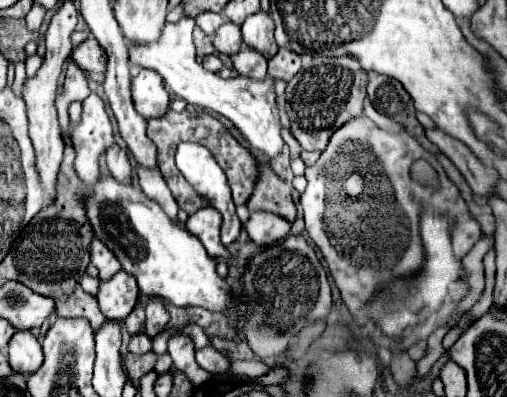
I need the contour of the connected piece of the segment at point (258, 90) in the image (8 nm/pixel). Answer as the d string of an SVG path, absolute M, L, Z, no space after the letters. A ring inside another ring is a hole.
M184 17L178 23L166 23L158 41L152 41L148 45L136 45L134 41L128 41L130 61L138 67L154 69L156 73L160 73L171 99L178 95L192 105L224 115L234 123L234 127L242 133L242 137L250 143L254 151L262 153L268 161L276 159L282 153L284 139L280 137L280 117L274 101L276 95L272 79L270 77L264 81L256 81L250 77L222 79L220 75L206 71L196 61L196 47L192 39L194 25L196 25L194 19Z

